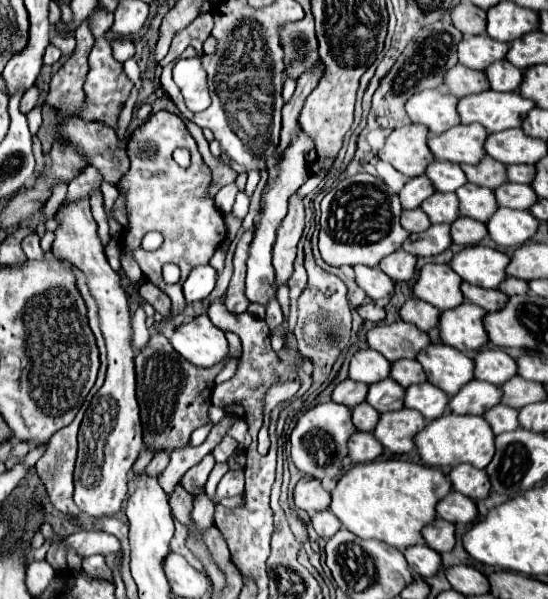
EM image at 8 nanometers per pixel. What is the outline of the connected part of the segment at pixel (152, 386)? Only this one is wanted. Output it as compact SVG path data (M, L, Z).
M154 333L148 345L136 357L136 399L140 405L142 419L142 439L144 447L150 451L176 451L190 443L194 429L206 425L210 395L214 387L214 377L224 369L226 361L202 369L186 359L182 359L162 333Z

